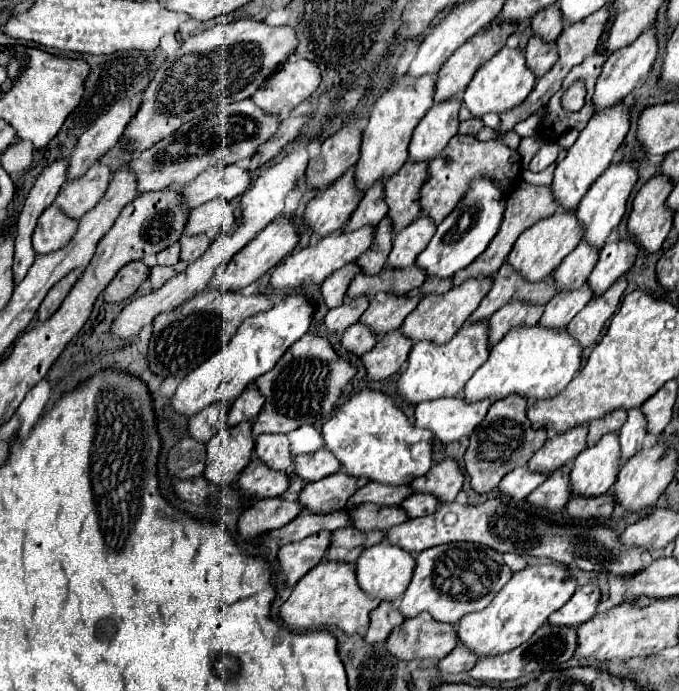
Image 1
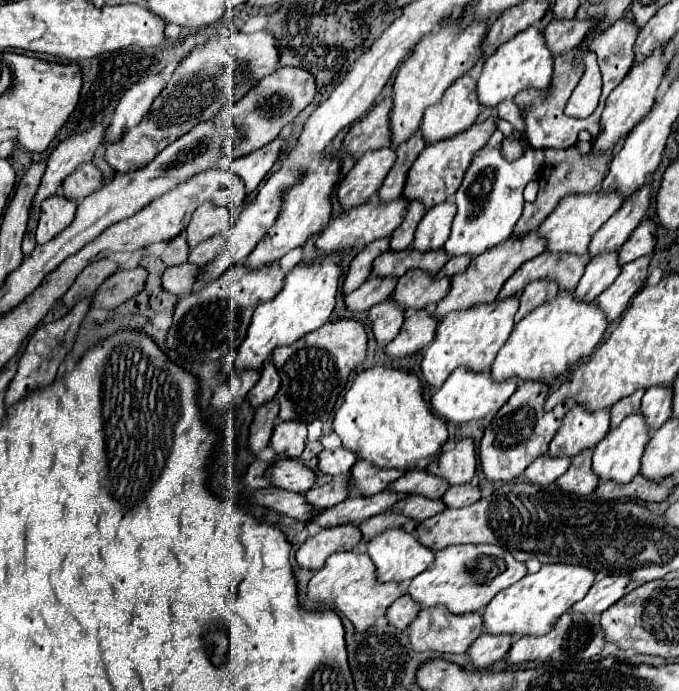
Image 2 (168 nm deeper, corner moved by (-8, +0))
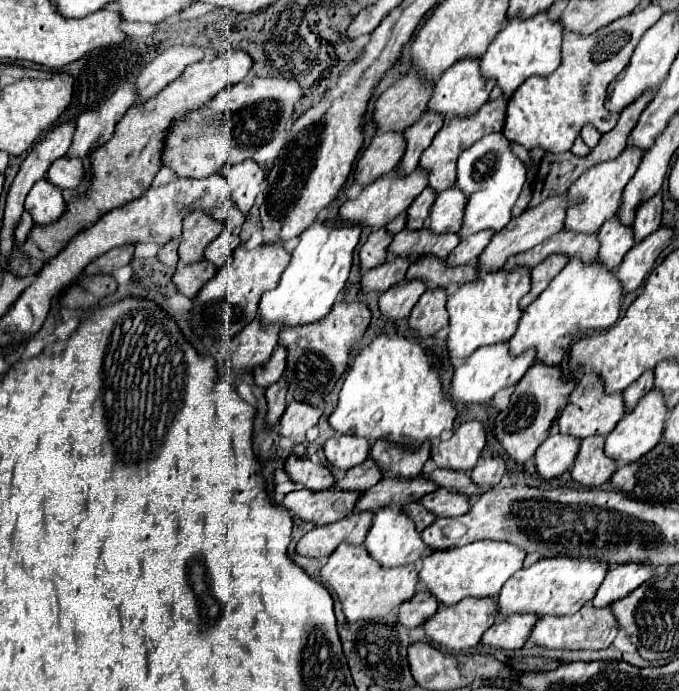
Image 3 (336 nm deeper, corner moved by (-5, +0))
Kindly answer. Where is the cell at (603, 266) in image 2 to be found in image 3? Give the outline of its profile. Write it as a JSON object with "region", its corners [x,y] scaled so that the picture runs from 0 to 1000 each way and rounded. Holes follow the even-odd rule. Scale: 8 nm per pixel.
{"region":[[[904,313],[892,318],[892,324],[887,324],[887,330],[881,333],[881,347],[881,376],[887,376],[895,388],[910,388],[919,368],[934,356],[934,333],[931,327],[916,324],[910,313]]]}

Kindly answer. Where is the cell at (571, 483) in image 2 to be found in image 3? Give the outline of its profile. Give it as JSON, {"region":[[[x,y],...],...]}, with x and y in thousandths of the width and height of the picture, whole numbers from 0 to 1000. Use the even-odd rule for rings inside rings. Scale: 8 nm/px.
{"region":[[[869,631],[857,637],[848,671],[842,677],[842,692],[857,703],[884,703],[907,683],[904,666],[890,657],[892,631]]]}

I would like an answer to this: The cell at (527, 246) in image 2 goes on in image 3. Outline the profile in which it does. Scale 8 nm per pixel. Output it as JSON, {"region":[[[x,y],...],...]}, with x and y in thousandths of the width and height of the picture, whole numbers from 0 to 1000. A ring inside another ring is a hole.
{"region":[[[834,281],[828,284],[813,284],[810,289],[801,289],[798,295],[778,301],[772,310],[766,310],[763,315],[754,315],[751,324],[745,330],[739,330],[739,336],[730,336],[725,350],[719,353],[719,359],[710,365],[710,370],[704,373],[704,382],[710,385],[707,399],[716,394],[728,394],[733,388],[742,385],[745,370],[763,368],[763,365],[775,365],[792,353],[798,353],[804,344],[810,344],[813,339],[819,339],[822,333],[831,330],[831,318],[834,318],[834,304],[848,295],[851,289],[839,289]]]}

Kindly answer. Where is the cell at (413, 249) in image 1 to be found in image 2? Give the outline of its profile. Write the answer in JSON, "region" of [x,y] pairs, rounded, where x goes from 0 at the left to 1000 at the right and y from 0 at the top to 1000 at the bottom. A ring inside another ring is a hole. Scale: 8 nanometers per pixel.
{"region":[[[649,292],[638,304],[626,307],[626,313],[620,315],[620,321],[611,333],[611,347],[605,356],[614,359],[617,365],[649,362],[655,347],[661,344],[667,313],[670,313],[667,292]]]}

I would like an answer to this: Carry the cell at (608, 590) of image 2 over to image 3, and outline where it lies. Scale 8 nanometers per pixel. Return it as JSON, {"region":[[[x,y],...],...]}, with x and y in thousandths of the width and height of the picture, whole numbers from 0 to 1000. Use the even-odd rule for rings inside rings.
{"region":[[[928,813],[928,816],[916,816],[901,822],[884,854],[878,857],[878,865],[872,868],[872,874],[878,880],[890,880],[907,868],[922,865],[931,854],[937,854],[943,845],[948,845],[960,831],[963,831],[963,819],[954,813]]]}

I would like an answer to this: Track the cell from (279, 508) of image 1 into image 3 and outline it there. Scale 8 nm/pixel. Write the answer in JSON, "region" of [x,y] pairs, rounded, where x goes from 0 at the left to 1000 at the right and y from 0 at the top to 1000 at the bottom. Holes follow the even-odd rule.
{"region":[[[539,666],[521,677],[515,677],[504,695],[492,700],[498,709],[542,709],[563,695],[563,683],[557,683],[557,671],[551,666]]]}

